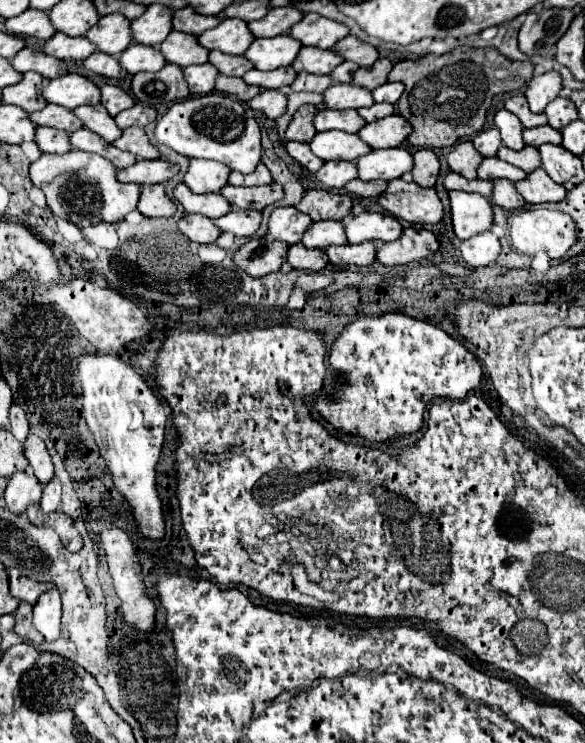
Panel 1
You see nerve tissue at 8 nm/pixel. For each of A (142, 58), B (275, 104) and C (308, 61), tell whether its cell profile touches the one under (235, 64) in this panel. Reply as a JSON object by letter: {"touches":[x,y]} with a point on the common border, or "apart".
{"A":"apart","B":"apart","C":"apart"}

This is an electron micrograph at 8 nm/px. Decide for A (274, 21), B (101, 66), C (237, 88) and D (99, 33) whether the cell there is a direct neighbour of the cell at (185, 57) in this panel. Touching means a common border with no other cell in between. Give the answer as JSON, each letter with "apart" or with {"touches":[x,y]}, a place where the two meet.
{"A":"apart","B":"apart","C":"apart","D":"apart"}

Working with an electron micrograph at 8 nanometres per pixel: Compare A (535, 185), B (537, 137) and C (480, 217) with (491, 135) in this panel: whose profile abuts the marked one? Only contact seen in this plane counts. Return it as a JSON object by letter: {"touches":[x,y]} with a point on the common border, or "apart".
{"A":"apart","B":"apart","C":"apart"}

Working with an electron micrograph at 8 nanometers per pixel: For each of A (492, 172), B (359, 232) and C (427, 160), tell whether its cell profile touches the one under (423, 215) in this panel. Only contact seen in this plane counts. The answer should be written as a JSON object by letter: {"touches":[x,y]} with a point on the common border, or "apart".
{"A":"apart","B":{"touches":[391,215]},"C":{"touches":[422,185]}}

